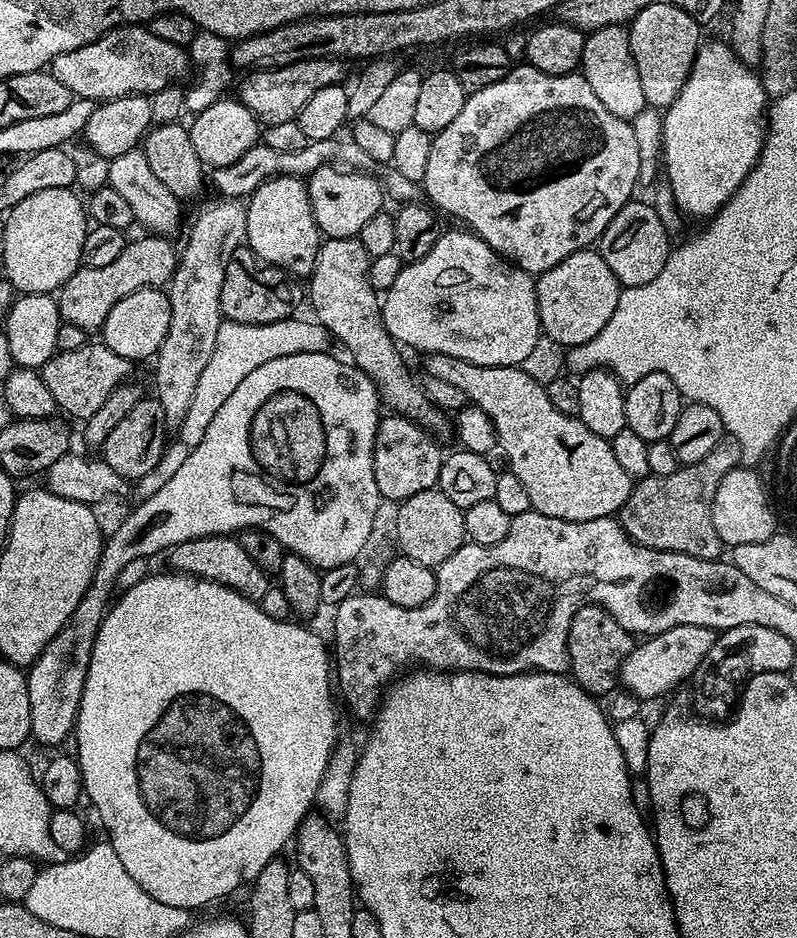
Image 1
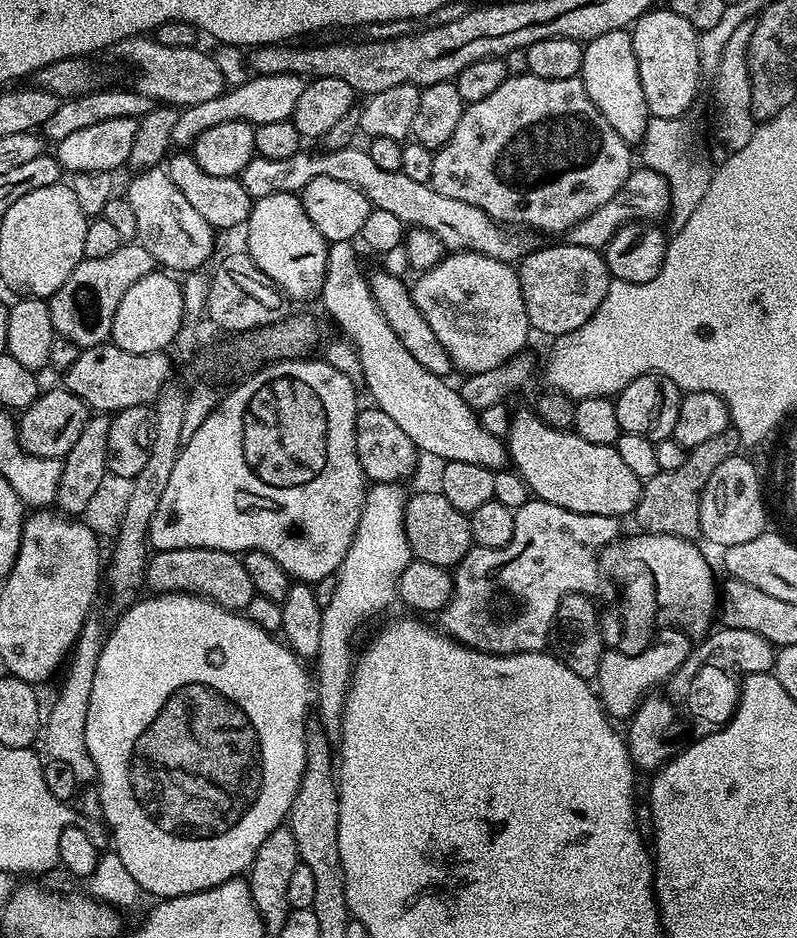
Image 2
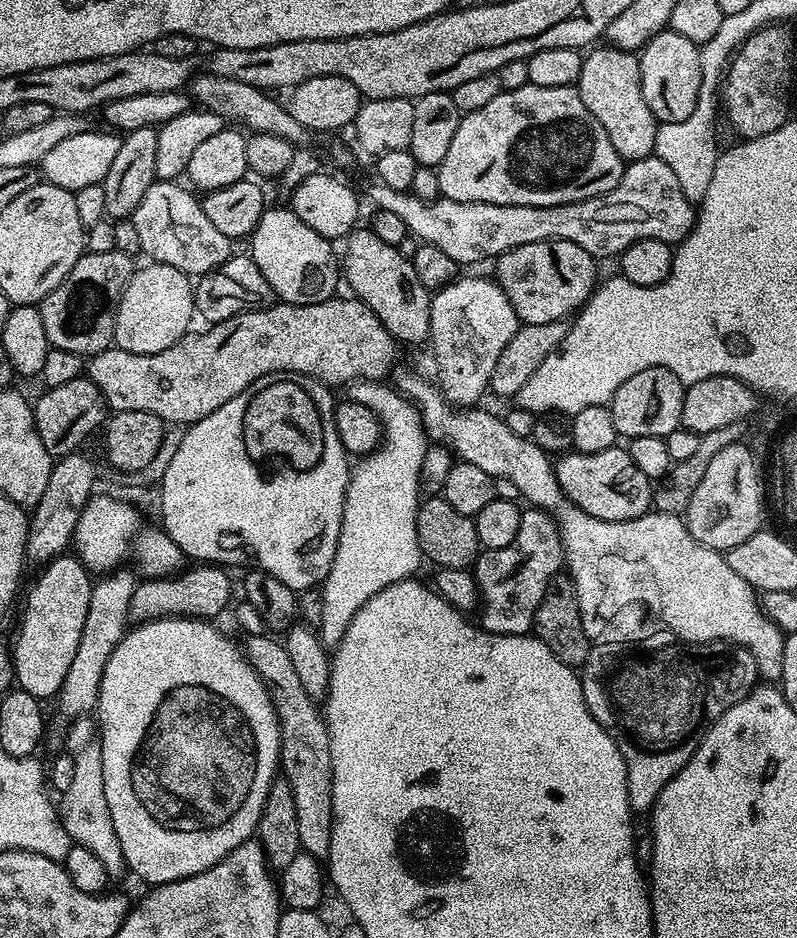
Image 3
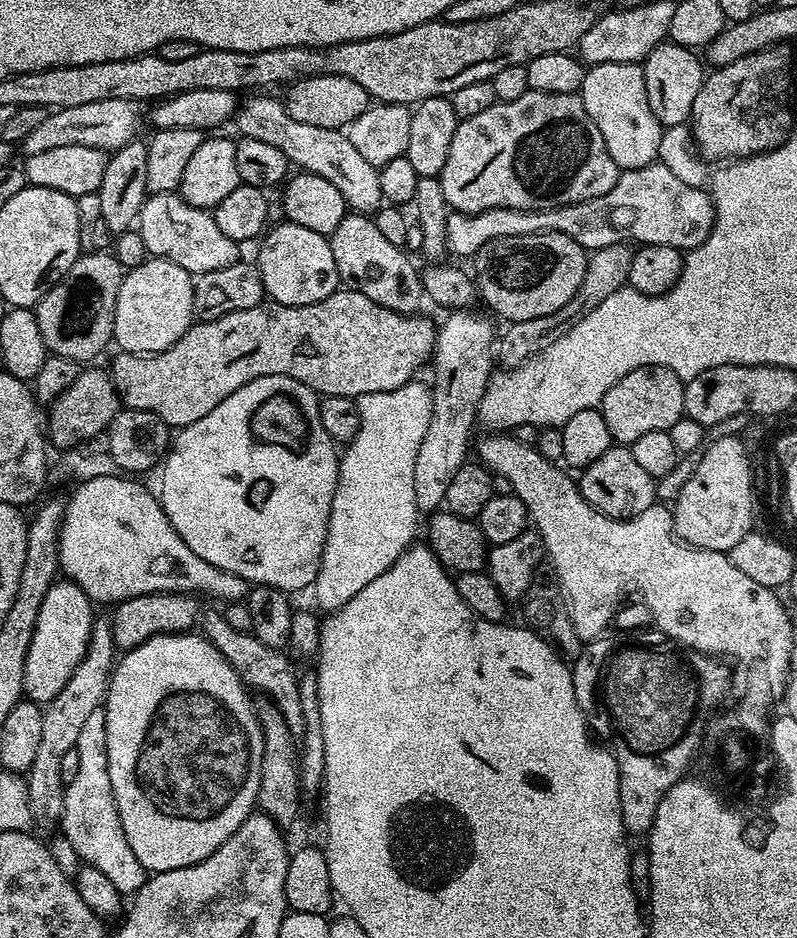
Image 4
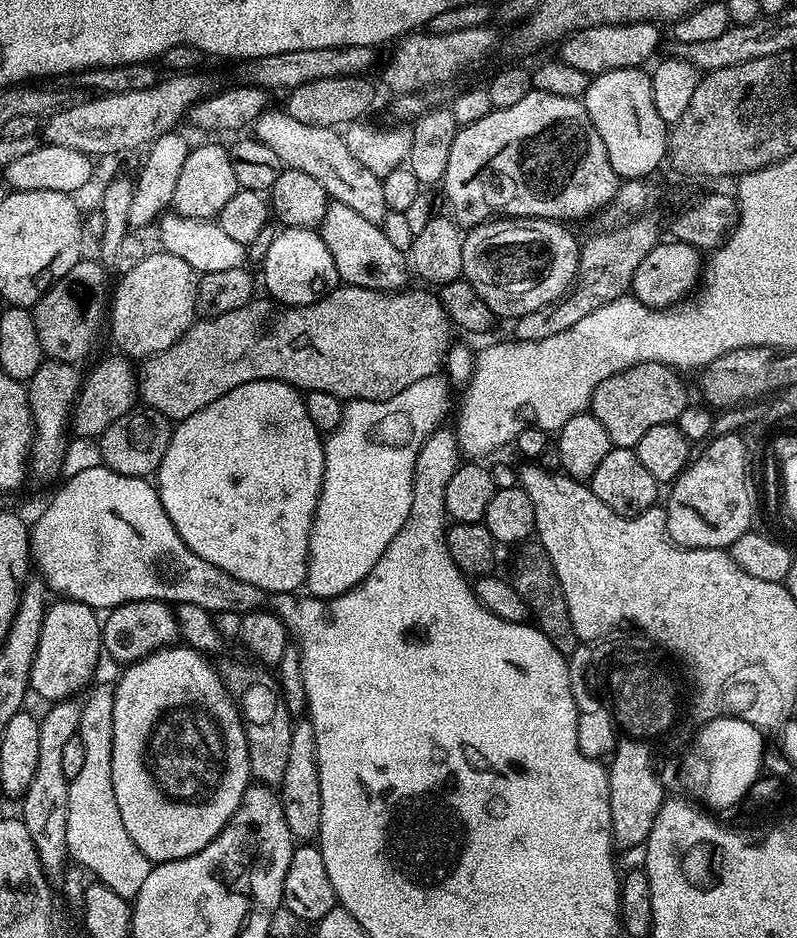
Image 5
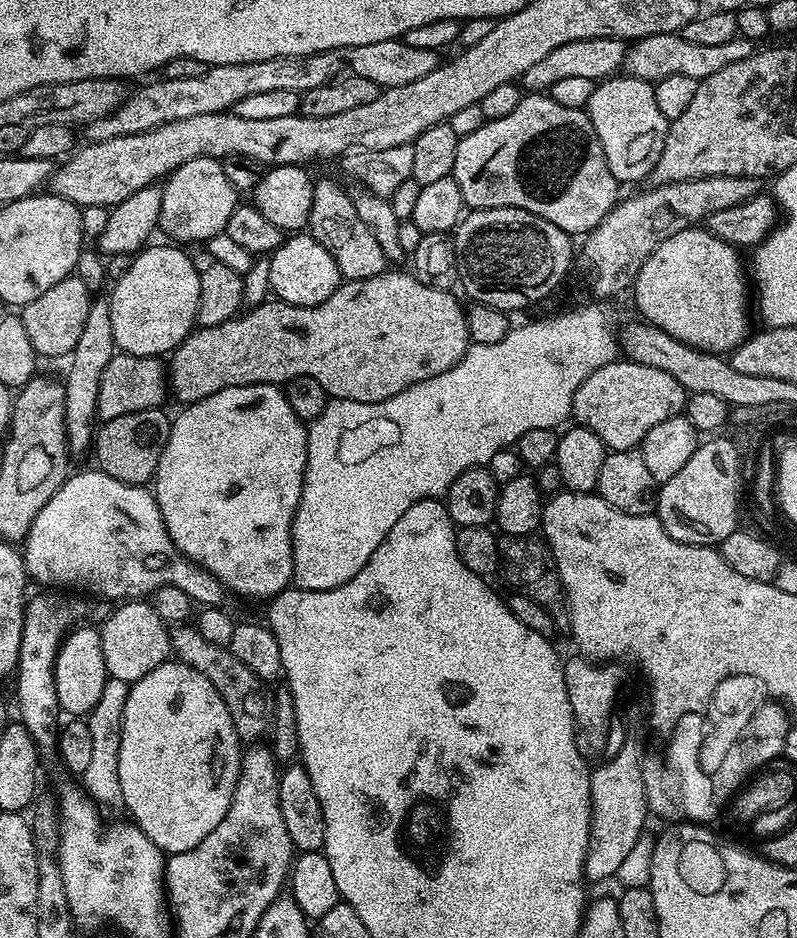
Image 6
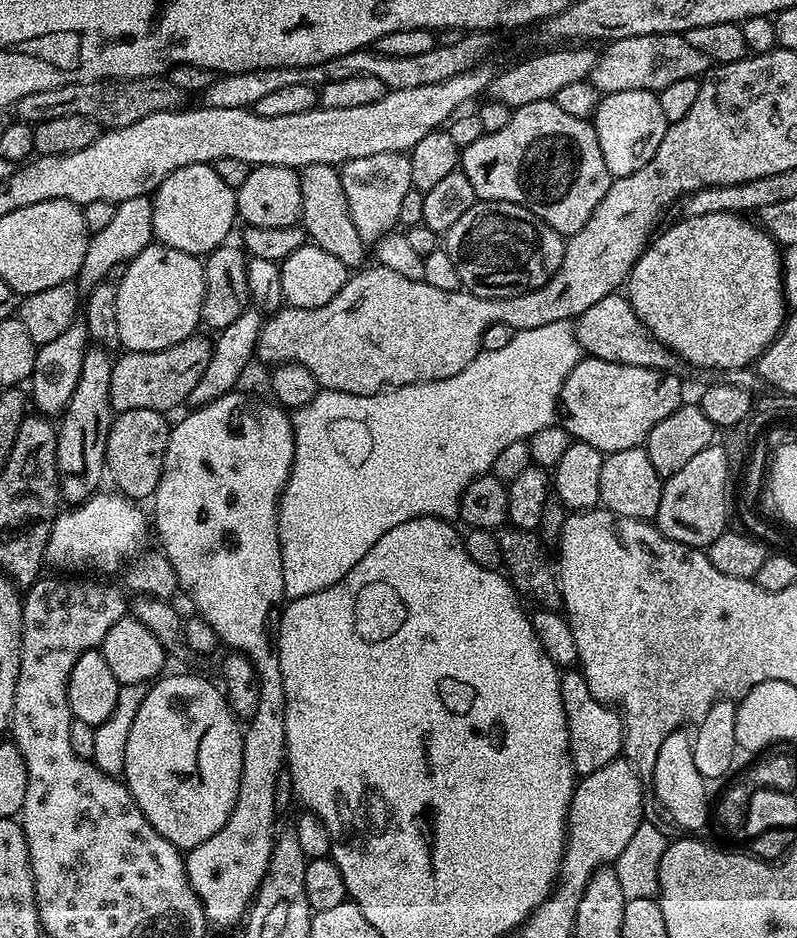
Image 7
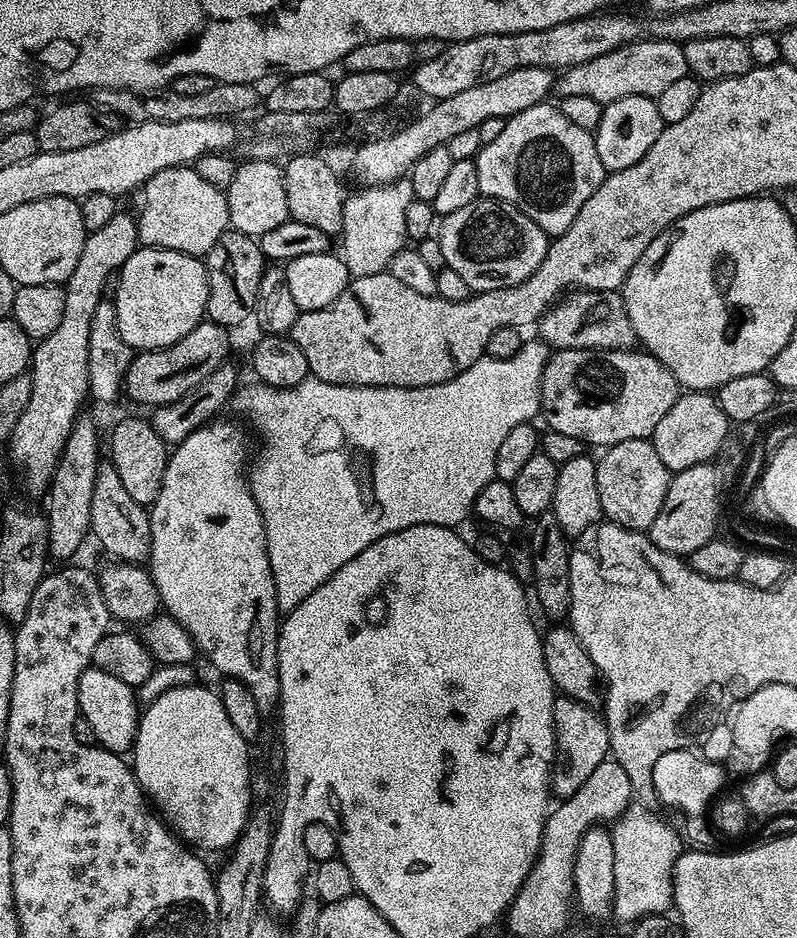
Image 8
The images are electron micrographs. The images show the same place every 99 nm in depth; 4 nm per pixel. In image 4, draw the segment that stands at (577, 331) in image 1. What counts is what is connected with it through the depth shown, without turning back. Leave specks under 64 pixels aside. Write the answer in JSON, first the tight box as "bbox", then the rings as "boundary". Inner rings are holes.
{"bbox":[474,232,589,324],"boundary":[[[557,232],[526,234],[518,238],[502,238],[481,248],[474,257],[474,279],[481,301],[485,300],[504,322],[517,324],[526,318],[542,318],[554,314],[578,294],[582,278],[586,278],[589,253],[574,238]]]}

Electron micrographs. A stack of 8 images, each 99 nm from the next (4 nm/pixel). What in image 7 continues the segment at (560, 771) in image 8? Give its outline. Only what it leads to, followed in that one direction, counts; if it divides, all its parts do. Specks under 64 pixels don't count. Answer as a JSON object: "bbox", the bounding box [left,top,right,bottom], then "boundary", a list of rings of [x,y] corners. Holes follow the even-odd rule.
{"bbox":[560,670,624,777],"boundary":[[[564,670],[560,673],[560,693],[566,710],[568,749],[577,777],[584,777],[606,766],[621,755],[624,747],[624,722],[615,707],[594,698],[584,673],[579,670]]]}

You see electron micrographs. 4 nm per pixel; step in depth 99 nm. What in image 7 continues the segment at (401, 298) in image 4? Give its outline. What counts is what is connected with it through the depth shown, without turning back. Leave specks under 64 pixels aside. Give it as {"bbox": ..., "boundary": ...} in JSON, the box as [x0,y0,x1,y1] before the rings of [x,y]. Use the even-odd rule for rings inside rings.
{"bbox":[299,164,366,270],"boundary":[[[315,164],[299,169],[299,173],[302,188],[300,220],[307,239],[326,250],[326,254],[334,254],[334,258],[349,270],[359,269],[365,263],[366,241],[358,234],[354,218],[350,218],[350,206],[346,202],[346,190],[342,190],[339,171],[330,164]]]}

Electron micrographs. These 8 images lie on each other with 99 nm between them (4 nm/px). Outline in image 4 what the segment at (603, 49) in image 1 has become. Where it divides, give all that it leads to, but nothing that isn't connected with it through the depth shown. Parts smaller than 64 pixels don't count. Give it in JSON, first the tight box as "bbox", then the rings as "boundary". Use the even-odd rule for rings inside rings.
{"bbox":[578,62,662,169],"boundary":[[[626,62],[593,64],[584,73],[584,81],[578,95],[583,100],[594,126],[598,126],[598,134],[602,134],[606,150],[610,150],[610,158],[614,158],[620,169],[641,168],[657,159],[662,125],[658,122],[658,118],[654,118],[654,110],[650,110],[650,102],[646,98],[646,78],[640,64]]]}

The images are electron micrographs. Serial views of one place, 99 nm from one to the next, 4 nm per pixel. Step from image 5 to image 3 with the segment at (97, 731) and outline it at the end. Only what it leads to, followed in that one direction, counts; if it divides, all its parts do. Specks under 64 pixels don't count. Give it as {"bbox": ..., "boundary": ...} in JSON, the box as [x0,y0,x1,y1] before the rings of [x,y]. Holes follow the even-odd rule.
{"bbox":[58,740,125,878],"boundary":[[[93,740],[86,744],[82,750],[73,755],[74,775],[69,789],[61,793],[58,811],[61,824],[67,831],[73,843],[81,848],[94,851],[103,865],[109,877],[116,878],[125,871],[124,855],[121,843],[114,832],[113,819],[110,816],[110,808],[106,801],[105,779],[102,773],[102,756],[99,741]]]}

